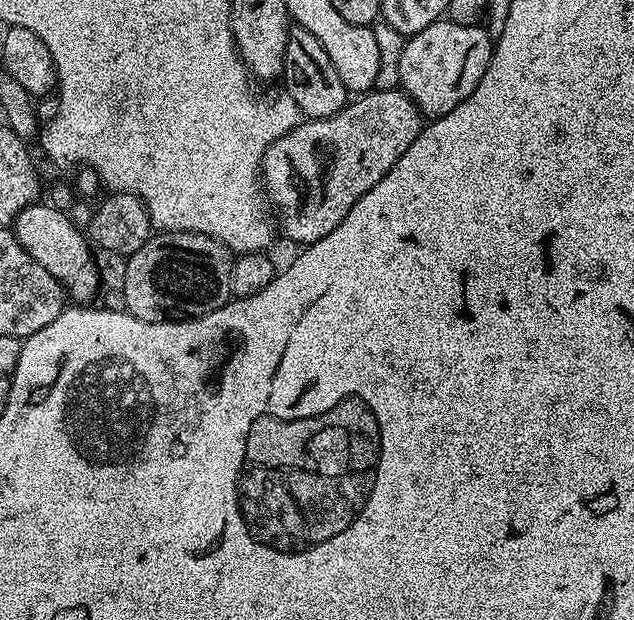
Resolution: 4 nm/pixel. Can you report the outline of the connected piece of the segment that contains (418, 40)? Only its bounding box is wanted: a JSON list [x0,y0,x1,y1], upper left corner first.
[399,19,494,119]

